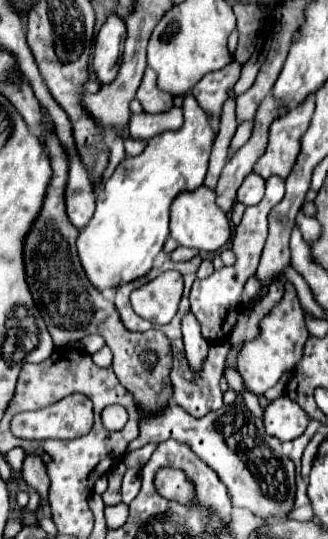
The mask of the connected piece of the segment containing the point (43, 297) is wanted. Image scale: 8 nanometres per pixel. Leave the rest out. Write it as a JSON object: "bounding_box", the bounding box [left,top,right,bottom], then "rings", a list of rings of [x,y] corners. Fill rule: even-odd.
{"bounding_box":[24,124,172,412],"rings":[[[52,124],[48,126],[46,134],[46,146],[50,150],[50,160],[52,160],[52,182],[48,186],[46,198],[42,212],[38,220],[34,222],[26,244],[24,244],[24,262],[26,262],[26,276],[30,284],[32,298],[50,330],[50,336],[56,346],[64,346],[68,342],[78,342],[88,334],[100,334],[106,340],[106,346],[114,354],[114,372],[122,386],[130,390],[134,396],[136,404],[144,408],[146,412],[160,412],[170,396],[172,396],[172,386],[168,380],[168,372],[172,366],[172,354],[170,354],[170,344],[166,336],[158,330],[148,330],[148,332],[128,332],[120,316],[114,308],[112,302],[108,302],[94,286],[88,282],[84,276],[84,270],[80,266],[78,254],[76,254],[76,238],[78,230],[68,222],[66,212],[64,212],[64,186],[68,178],[68,158],[62,152],[58,138],[54,134]],[[144,350],[152,350],[158,360],[152,366],[152,370],[144,370],[144,362],[140,362],[140,354]]]}

